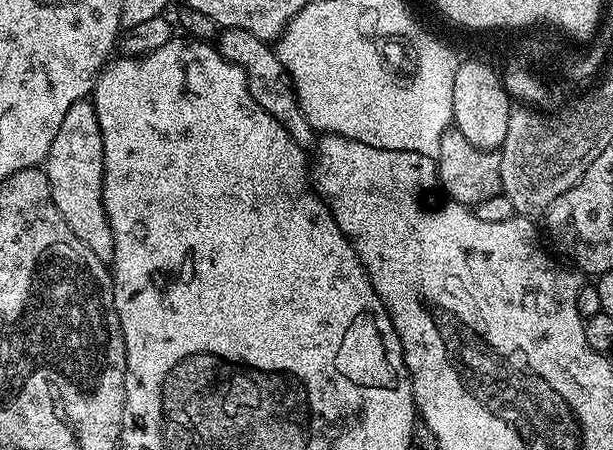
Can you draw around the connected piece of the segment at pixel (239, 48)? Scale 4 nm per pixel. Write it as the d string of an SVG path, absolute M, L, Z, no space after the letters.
M228 27L221 34L222 36L216 39L218 52L244 73L244 77L248 81L248 93L252 93L256 105L260 105L260 109L272 113L272 117L276 117L276 121L280 121L280 125L284 125L284 129L288 129L288 133L294 138L296 145L300 145L304 149L313 148L316 143L316 132L311 127L308 117L304 117L304 109L300 109L298 92L294 89L294 82L290 79L290 74L284 69L284 65L280 65L277 50L267 40L256 37L244 29Z

